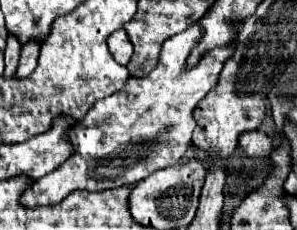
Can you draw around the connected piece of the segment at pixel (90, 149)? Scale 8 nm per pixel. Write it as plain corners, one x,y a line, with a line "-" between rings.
193,22
185,32
165,40
161,48
159,64
153,68
153,72
147,78
129,78
121,92
115,92
113,96
99,100
87,112
87,116
81,122
77,122
75,128
71,128
69,140
73,142
75,152
69,156
69,160
65,160
65,164
49,172
49,176
43,176
41,180
37,180
37,184
31,184
29,190
25,190
25,194
21,196
21,202
25,206
57,204
73,190
107,190
107,188
119,188
125,184
129,186
147,178
155,170
175,166
191,148
191,134
197,124
193,120
193,108
197,108
197,104
209,94
209,90
215,88
223,62
235,52
235,40
233,40
227,46
219,46
211,52
205,52
197,62
197,66
189,68
187,58
189,58
189,52
197,46
199,38
201,38
201,24

